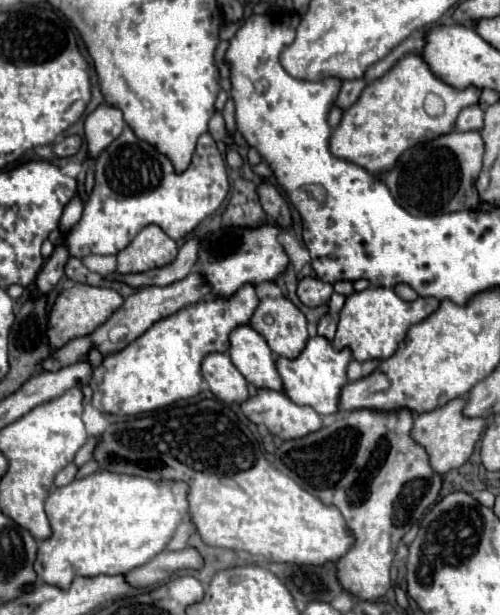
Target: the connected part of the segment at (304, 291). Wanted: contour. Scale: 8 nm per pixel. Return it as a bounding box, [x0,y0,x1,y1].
[298,277,334,307]

